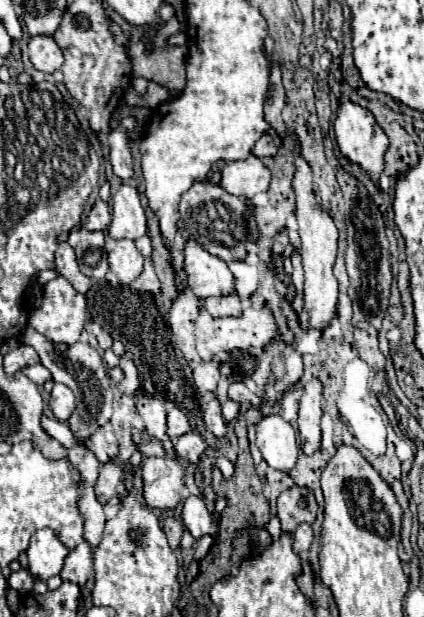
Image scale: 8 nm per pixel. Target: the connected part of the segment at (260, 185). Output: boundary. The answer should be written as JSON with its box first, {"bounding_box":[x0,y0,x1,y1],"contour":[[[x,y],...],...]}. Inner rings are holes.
{"bounding_box":[220,155,270,199],"contour":[[[254,155],[242,161],[230,161],[222,169],[220,187],[226,189],[230,195],[252,199],[256,193],[266,191],[268,185],[270,185],[270,171]]]}

